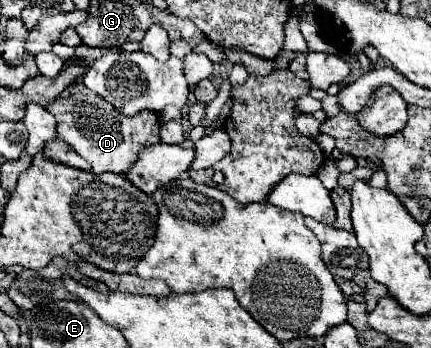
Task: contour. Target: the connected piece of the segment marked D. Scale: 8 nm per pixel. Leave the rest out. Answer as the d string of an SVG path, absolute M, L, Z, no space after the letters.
M75 82L67 86L59 98L55 98L47 110L57 118L57 138L75 148L75 152L85 158L95 174L115 172L125 174L129 166L135 162L137 152L145 146L157 144L159 140L159 116L155 112L139 112L133 118L127 118L111 104L107 104L101 96L95 96L89 88Z

